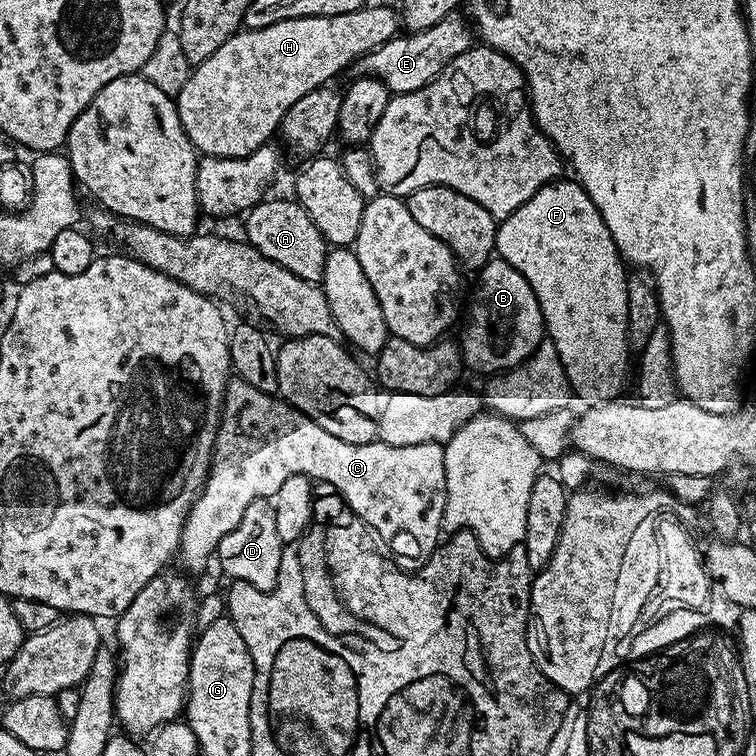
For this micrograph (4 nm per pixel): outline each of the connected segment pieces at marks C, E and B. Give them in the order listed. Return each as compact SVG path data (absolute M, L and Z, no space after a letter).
M239 378L229 379L226 390L224 391L224 406L220 409L220 425L216 431L216 441L212 447L212 464L208 467L208 476L205 478L202 487L199 489L196 501L192 504L192 508L188 511L188 517L184 523L184 529L180 535L180 546L178 549L179 567L185 573L200 572L211 561L216 554L217 546L222 542L222 538L226 538L226 534L230 534L230 530L234 530L234 526L238 526L238 522L242 522L242 514L246 514L246 506L250 506L250 502L255 500L266 500L275 497L276 492L282 486L282 482L286 482L286 478L294 478L295 476L307 476L313 482L321 480L324 484L329 484L331 491L335 495L344 499L350 511L358 518L362 518L362 522L367 524L369 529L377 537L380 536L388 543L387 551L393 557L401 556L404 560L416 560L427 558L436 551L441 543L442 525L444 522L444 507L446 506L446 458L444 457L443 444L423 444L422 446L390 446L373 442L371 444L351 444L350 442L342 442L342 438L334 438L334 434L330 434L327 430L322 430L322 426L318 426L318 422L314 422L306 414L302 414L293 404L287 404L279 395L263 392L262 390L254 390L254 386L242 382Z
M455 11L442 22L421 32L397 34L393 40L387 40L382 46L357 58L351 64L351 75L353 77L373 76L376 80L381 80L392 94L422 90L422 86L426 86L438 74L442 74L442 70L450 66L450 62L458 58L458 54L474 47L473 25L460 15L459 11Z
M489 260L477 276L480 277L476 280L472 301L466 304L468 321L464 324L464 337L459 337L458 343L469 369L477 368L487 374L507 372L528 360L545 339L544 315L538 306L538 298L534 298L534 290L530 290L530 282L504 260Z

